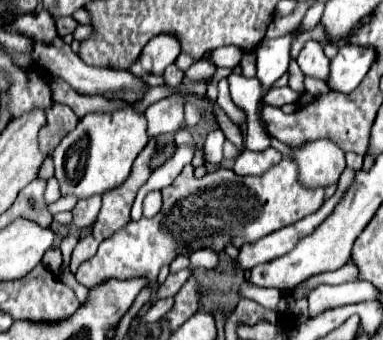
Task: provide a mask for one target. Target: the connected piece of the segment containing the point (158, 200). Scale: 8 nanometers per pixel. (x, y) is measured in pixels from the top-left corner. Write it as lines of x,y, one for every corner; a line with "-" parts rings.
150,191
144,197
144,217
154,217
154,213
158,213
162,207
162,197
160,191

